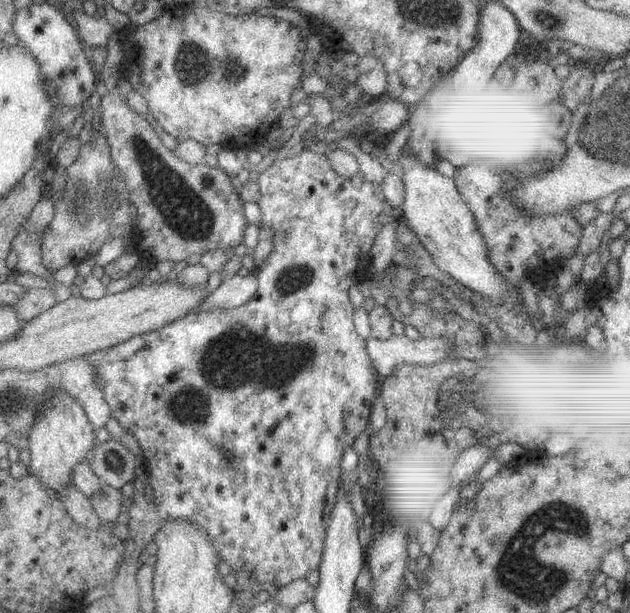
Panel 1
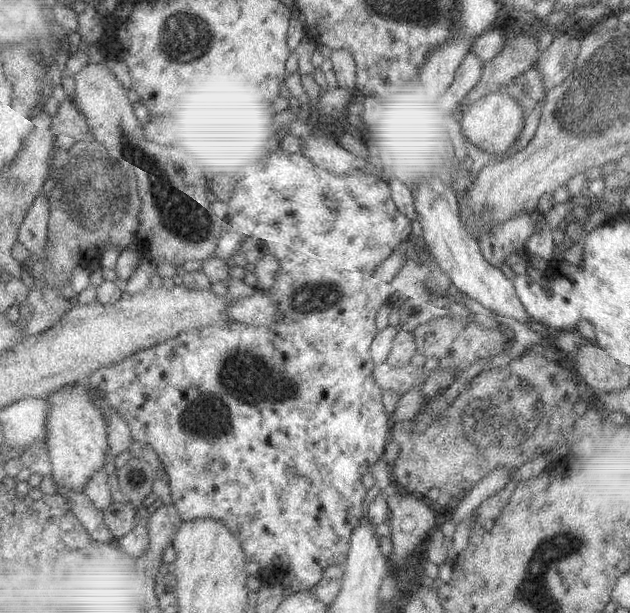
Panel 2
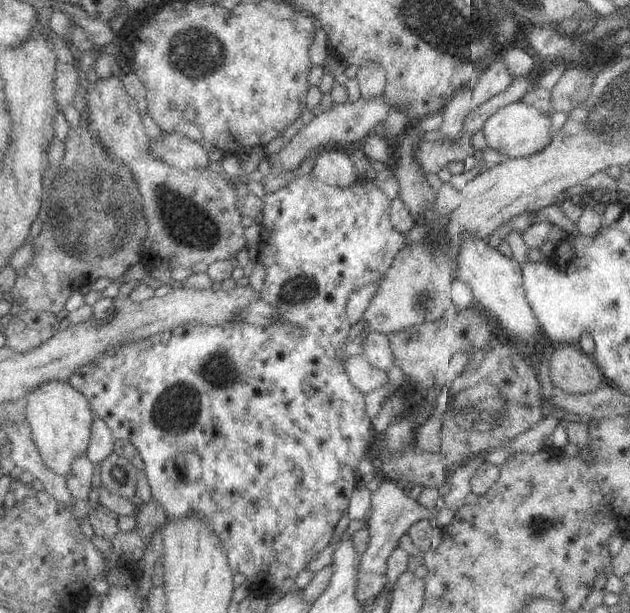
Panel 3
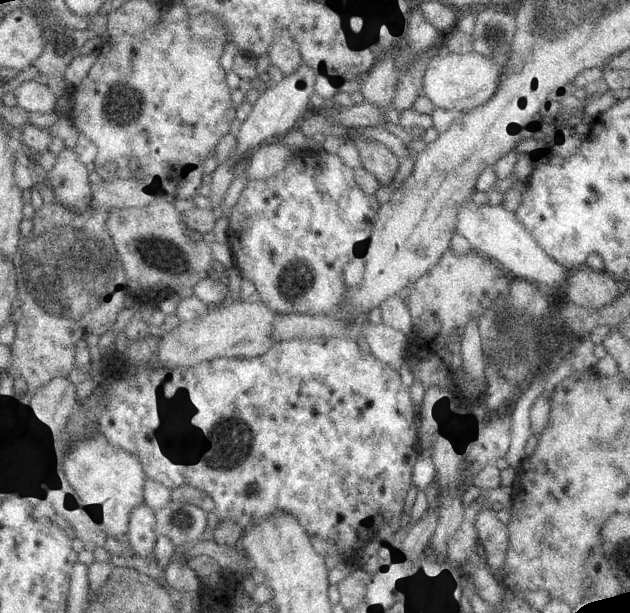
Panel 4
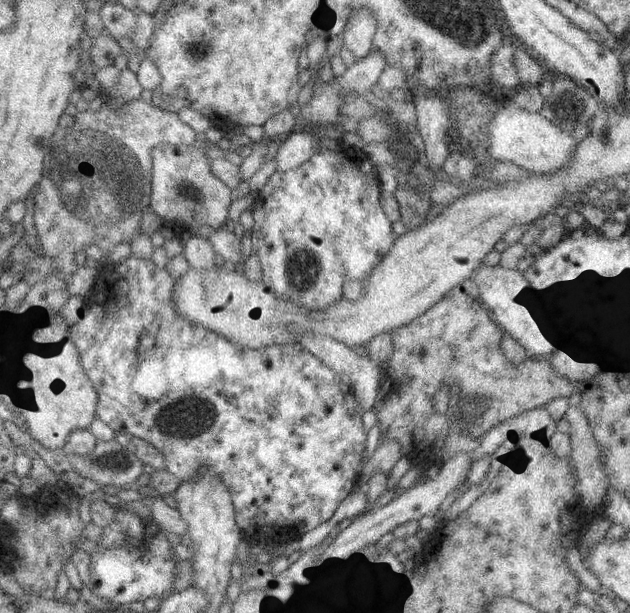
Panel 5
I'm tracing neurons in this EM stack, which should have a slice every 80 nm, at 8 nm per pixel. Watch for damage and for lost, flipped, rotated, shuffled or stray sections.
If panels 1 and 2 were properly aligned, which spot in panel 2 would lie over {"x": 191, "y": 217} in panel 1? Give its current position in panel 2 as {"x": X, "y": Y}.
{"x": 186, "y": 220}

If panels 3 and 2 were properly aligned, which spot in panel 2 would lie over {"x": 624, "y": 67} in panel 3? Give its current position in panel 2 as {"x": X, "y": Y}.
{"x": 610, "y": 40}

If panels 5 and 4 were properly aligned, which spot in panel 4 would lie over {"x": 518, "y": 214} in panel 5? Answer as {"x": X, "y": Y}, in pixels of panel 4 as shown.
{"x": 482, "y": 151}

